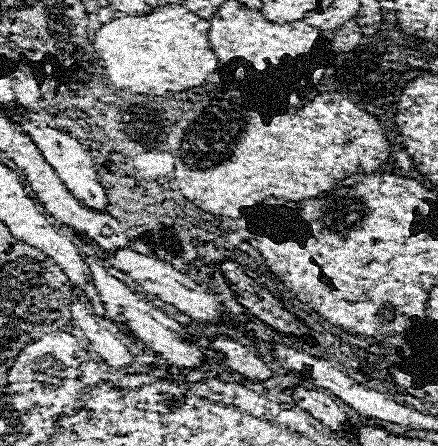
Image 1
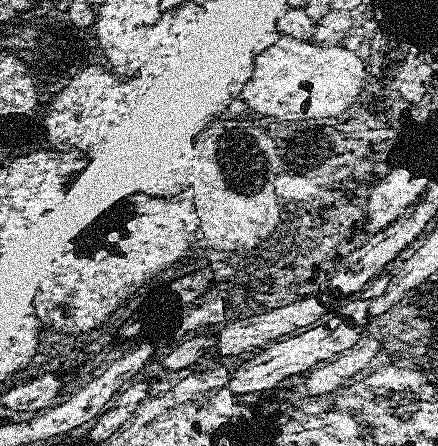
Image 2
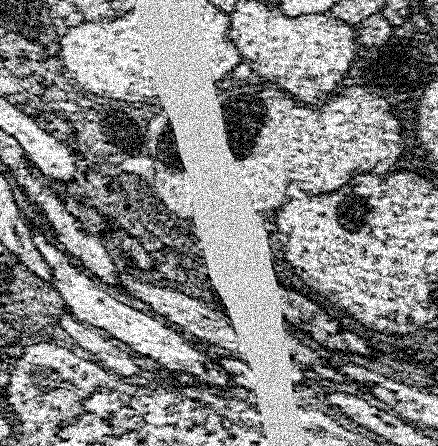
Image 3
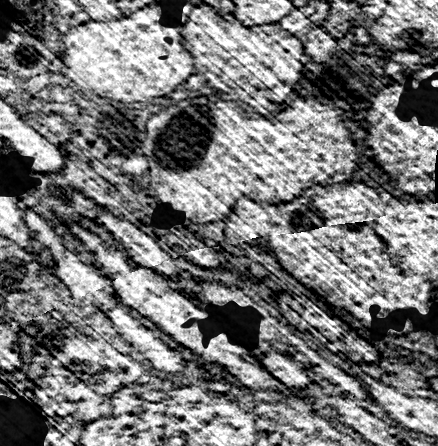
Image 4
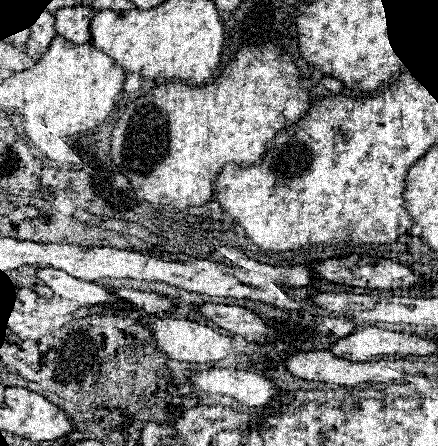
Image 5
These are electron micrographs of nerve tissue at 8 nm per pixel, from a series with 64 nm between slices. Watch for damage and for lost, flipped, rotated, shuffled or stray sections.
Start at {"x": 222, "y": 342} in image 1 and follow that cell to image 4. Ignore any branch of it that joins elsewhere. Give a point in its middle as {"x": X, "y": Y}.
{"x": 284, "y": 370}

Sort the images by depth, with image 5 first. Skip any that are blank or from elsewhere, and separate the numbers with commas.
5, 4, 3, 2, 1

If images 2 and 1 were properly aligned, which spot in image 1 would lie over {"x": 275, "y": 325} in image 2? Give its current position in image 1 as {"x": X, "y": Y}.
{"x": 184, "y": 293}

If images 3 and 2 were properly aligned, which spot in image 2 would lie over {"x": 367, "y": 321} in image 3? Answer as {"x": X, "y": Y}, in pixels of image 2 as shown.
{"x": 102, "y": 317}

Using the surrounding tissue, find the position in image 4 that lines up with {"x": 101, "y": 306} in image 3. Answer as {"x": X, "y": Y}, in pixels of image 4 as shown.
{"x": 149, "y": 295}

